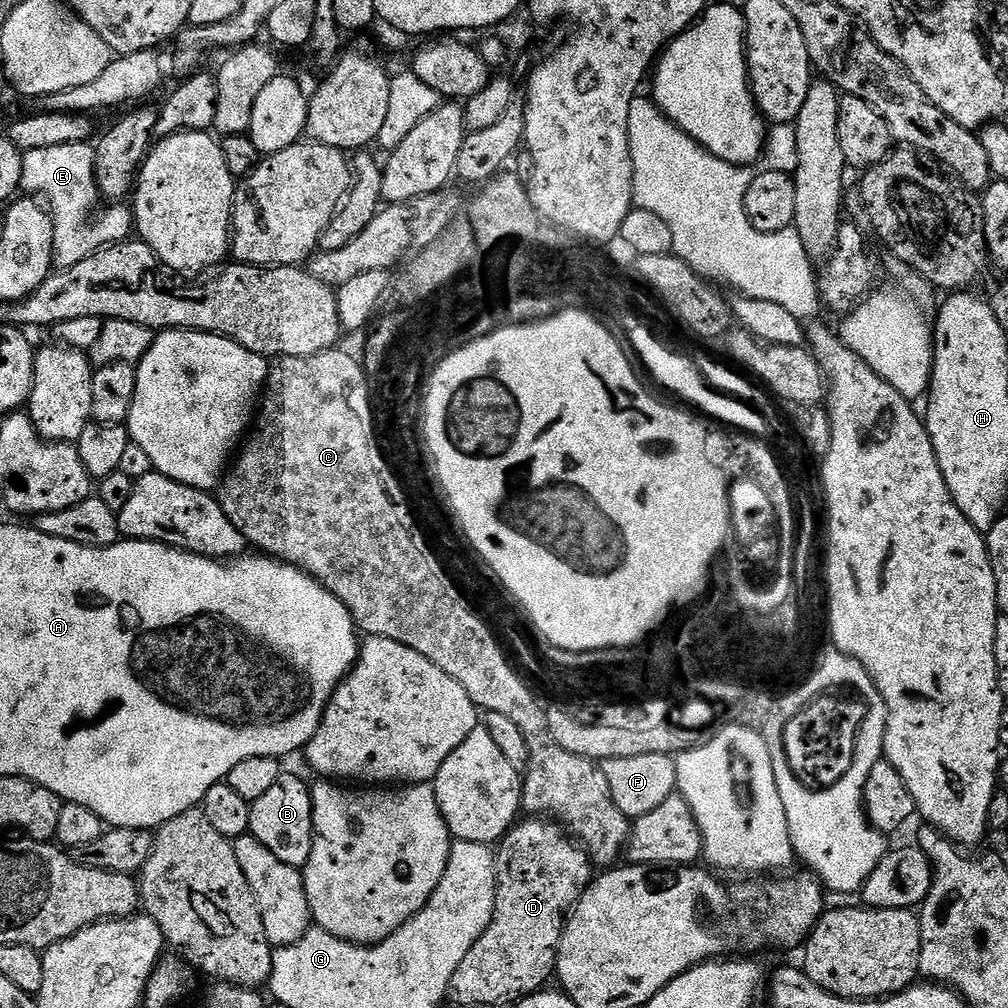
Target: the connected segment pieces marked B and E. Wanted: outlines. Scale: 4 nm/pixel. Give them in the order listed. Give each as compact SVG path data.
M281 774L278 782L262 798L251 801L250 826L248 831L274 858L303 870L308 864L310 850L316 839L314 814L312 813L312 789L309 781L299 780L296 776Z
M70 143L69 146L52 146L49 149L23 153L21 189L27 195L45 200L52 213L54 226L53 265L64 271L70 266L99 252L109 244L127 241L135 229L135 215L124 204L114 204L103 212L98 222L91 222L92 214L100 203L96 182L96 152L91 143Z

